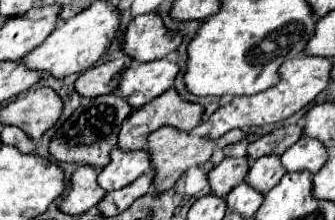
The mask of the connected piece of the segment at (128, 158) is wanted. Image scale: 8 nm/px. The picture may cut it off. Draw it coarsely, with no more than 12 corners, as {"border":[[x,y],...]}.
{"border":[[148,151],[110,153],[98,183],[122,189],[152,167]]}

